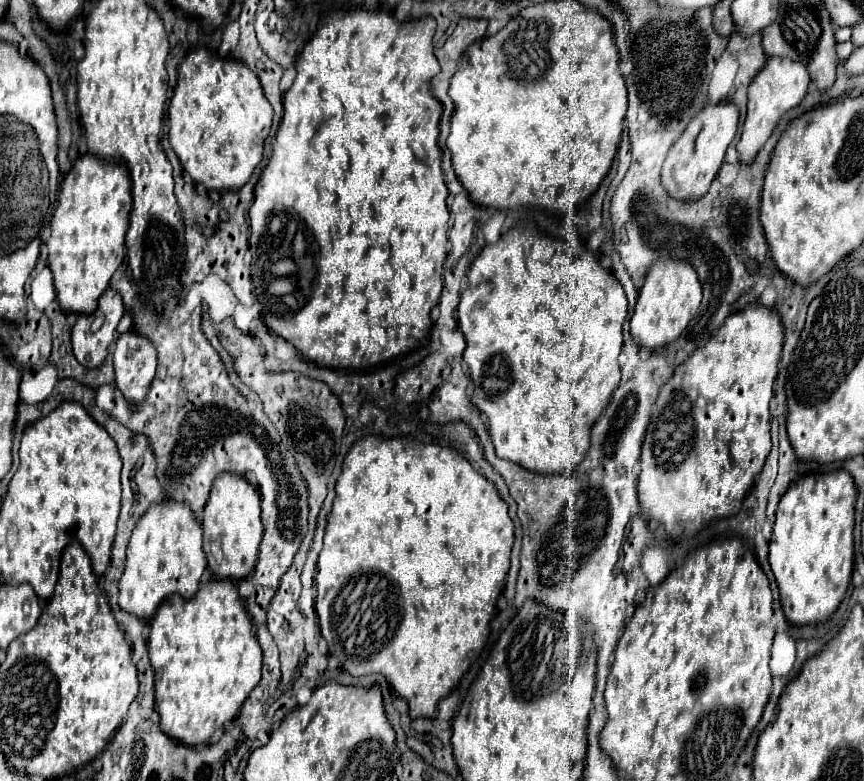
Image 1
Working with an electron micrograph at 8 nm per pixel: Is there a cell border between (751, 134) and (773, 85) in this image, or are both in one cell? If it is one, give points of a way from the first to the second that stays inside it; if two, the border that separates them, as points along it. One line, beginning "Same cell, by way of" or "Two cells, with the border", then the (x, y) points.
Same cell, by way of (752, 125), (775, 97)

